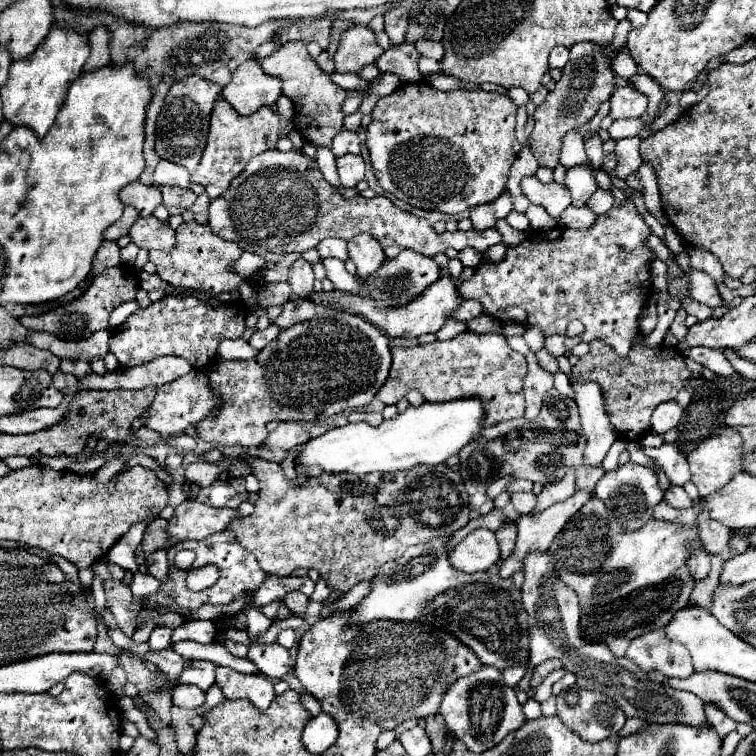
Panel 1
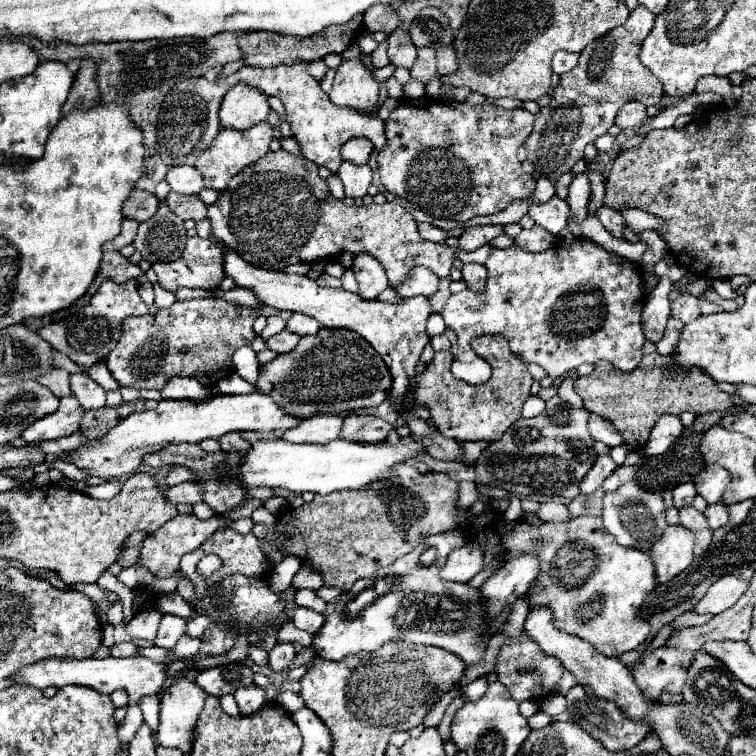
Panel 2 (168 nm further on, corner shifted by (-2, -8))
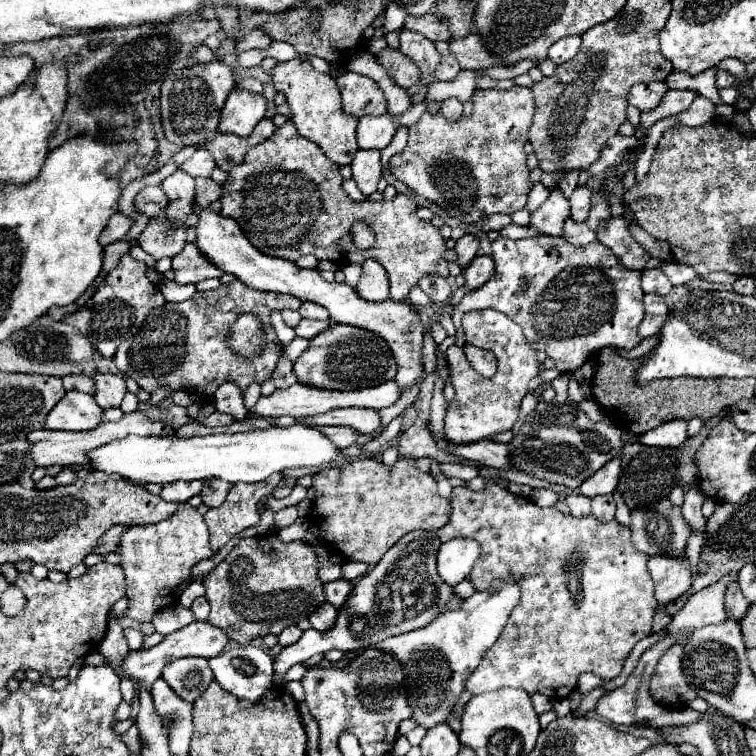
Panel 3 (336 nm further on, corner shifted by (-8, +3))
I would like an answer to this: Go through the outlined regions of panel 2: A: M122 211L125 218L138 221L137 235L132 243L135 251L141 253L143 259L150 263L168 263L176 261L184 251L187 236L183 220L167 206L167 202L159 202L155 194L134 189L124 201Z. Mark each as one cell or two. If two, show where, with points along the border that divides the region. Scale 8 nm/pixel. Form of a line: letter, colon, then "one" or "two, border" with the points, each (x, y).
A: two, border (159, 202), (155, 213), (139, 224)

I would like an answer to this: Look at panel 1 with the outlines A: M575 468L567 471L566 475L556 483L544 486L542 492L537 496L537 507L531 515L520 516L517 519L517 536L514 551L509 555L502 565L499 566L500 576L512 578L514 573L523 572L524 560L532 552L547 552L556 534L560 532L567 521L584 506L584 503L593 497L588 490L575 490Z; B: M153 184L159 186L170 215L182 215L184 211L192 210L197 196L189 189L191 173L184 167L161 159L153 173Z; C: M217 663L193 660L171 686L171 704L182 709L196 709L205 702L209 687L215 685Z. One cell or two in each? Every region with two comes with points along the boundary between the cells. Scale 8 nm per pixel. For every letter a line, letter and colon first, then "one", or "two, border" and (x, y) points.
A: two, border (575, 490), (564, 500), (556, 502), (538, 513), (534, 513)
B: two, border (159, 186), (176, 185), (188, 188)
C: two, border (176, 681), (198, 686), (204, 692)

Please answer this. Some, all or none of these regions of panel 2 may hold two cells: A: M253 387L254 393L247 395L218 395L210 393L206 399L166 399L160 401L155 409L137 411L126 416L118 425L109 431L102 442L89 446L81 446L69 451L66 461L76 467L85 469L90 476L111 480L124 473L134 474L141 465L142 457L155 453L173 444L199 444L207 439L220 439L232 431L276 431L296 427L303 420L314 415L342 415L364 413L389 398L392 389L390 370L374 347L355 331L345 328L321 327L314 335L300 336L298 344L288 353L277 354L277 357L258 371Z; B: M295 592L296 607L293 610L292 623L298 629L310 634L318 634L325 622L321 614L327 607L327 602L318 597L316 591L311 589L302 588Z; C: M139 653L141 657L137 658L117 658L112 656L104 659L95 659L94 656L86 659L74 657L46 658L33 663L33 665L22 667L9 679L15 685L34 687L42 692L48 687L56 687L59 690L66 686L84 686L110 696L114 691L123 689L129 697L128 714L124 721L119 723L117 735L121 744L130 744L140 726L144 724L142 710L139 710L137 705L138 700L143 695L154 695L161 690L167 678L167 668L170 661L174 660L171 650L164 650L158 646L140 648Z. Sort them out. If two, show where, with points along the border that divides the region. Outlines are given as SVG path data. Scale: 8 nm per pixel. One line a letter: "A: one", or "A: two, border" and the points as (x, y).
A: two, border (255, 391), (269, 396), (288, 414), (303, 419)
B: two, border (296, 606), (302, 605), (321, 613)
C: two, border (141, 656), (146, 656), (155, 662), (168, 664)

